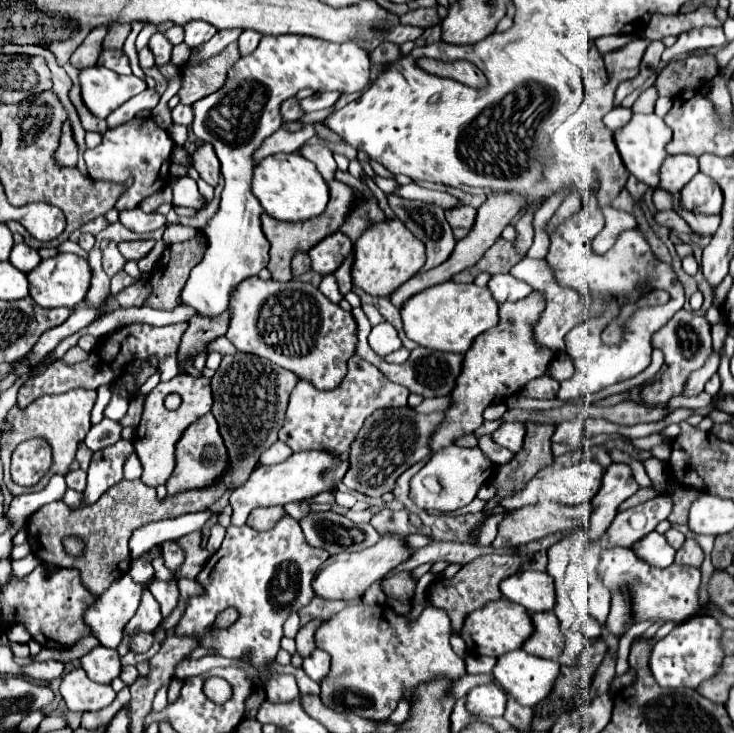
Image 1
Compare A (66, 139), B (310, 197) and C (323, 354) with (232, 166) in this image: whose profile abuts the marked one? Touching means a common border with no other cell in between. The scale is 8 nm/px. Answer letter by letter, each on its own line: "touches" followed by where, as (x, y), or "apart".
A: apart
B: touches (252, 192)
C: touches (237, 287)

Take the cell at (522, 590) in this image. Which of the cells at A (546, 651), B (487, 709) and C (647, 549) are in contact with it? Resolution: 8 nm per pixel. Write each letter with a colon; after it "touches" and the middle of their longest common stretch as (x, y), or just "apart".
A: touches (541, 611)
B: apart
C: apart

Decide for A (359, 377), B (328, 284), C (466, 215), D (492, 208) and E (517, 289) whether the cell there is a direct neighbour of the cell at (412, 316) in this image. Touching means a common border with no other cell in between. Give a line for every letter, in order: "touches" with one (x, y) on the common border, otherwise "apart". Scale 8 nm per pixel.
A: apart
B: apart
C: apart
D: touches (423, 290)
E: touches (491, 295)

